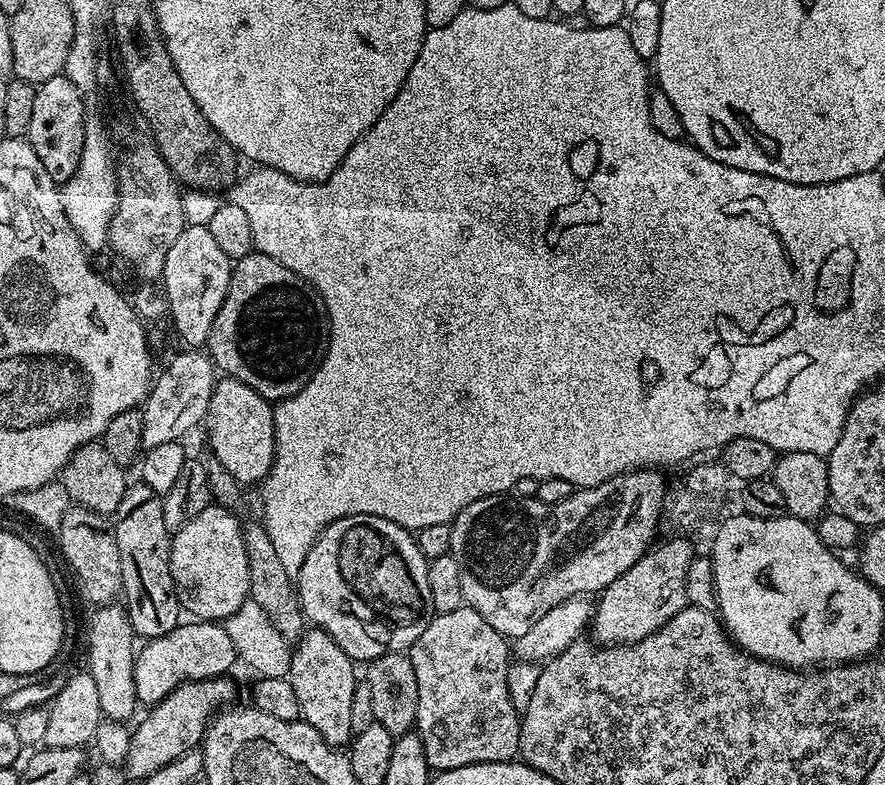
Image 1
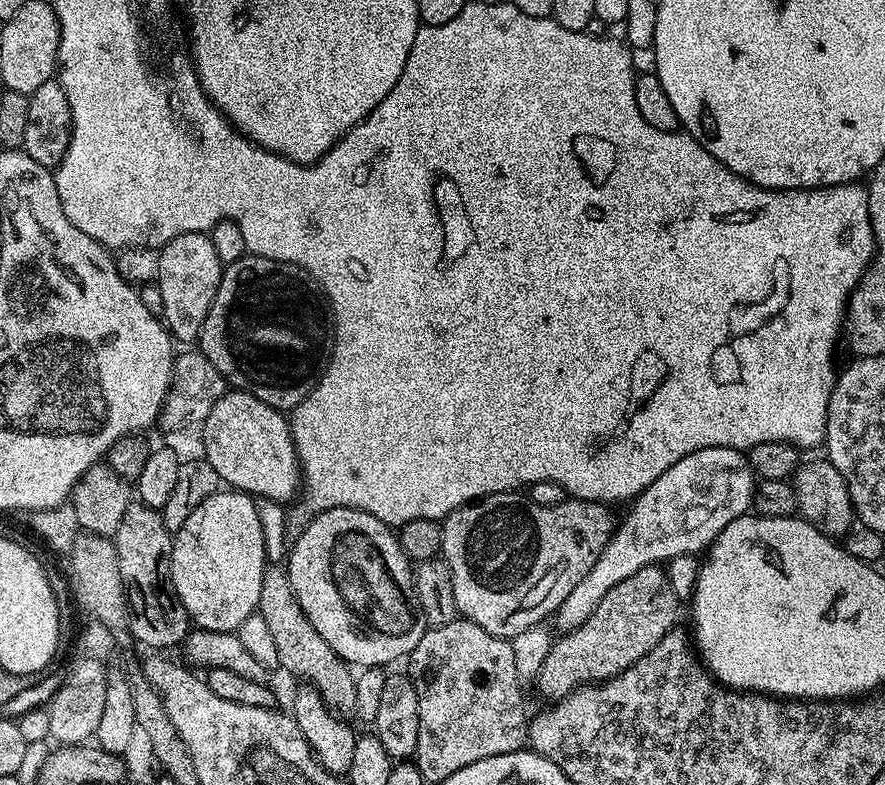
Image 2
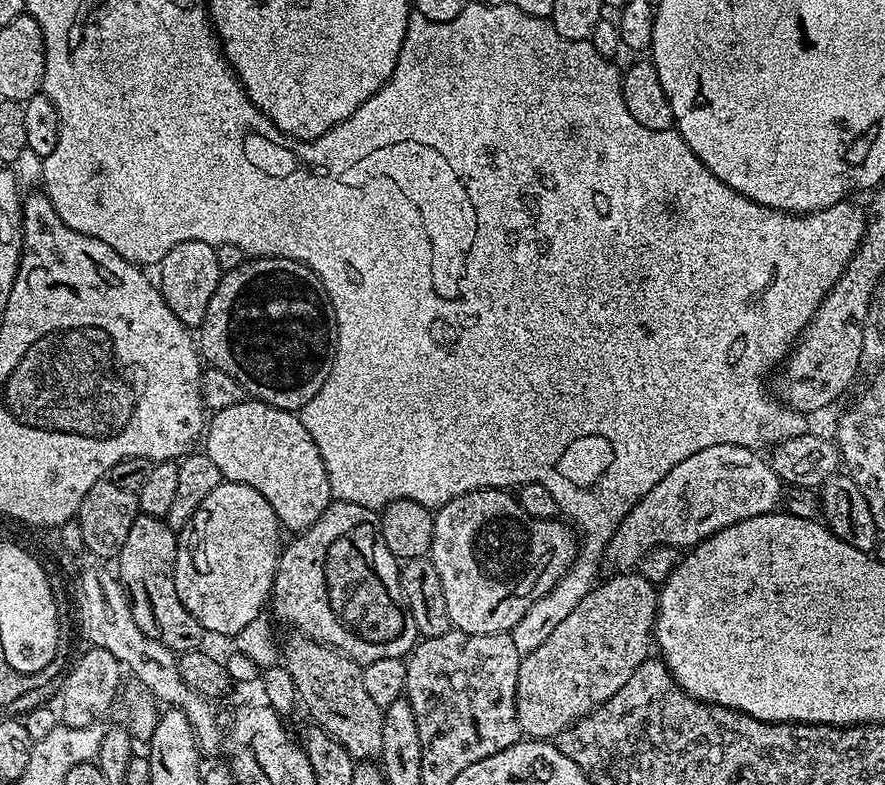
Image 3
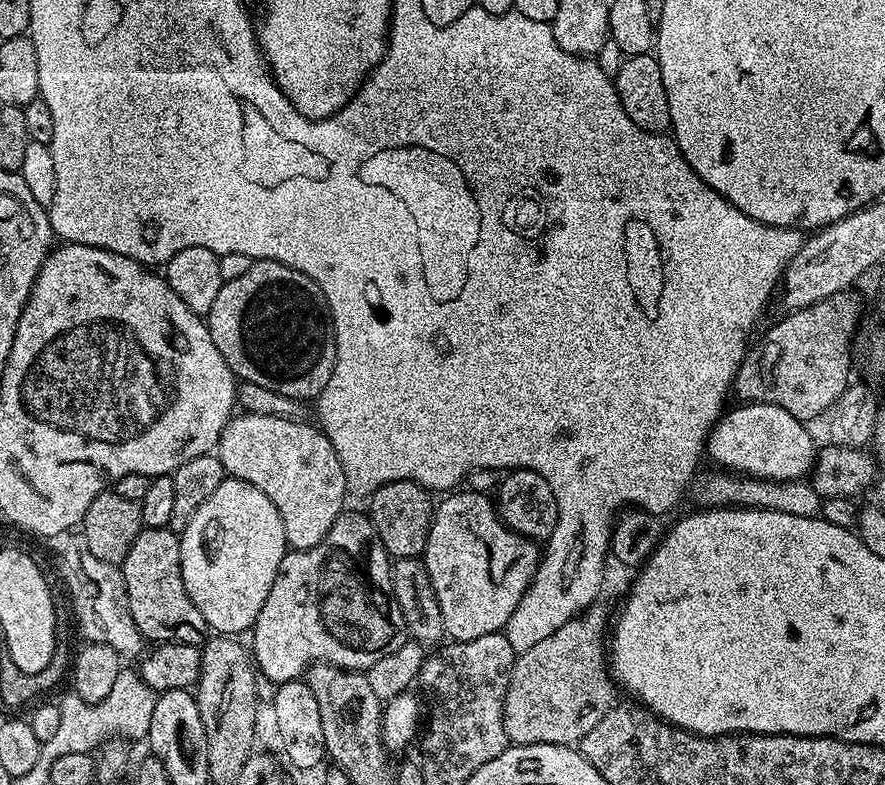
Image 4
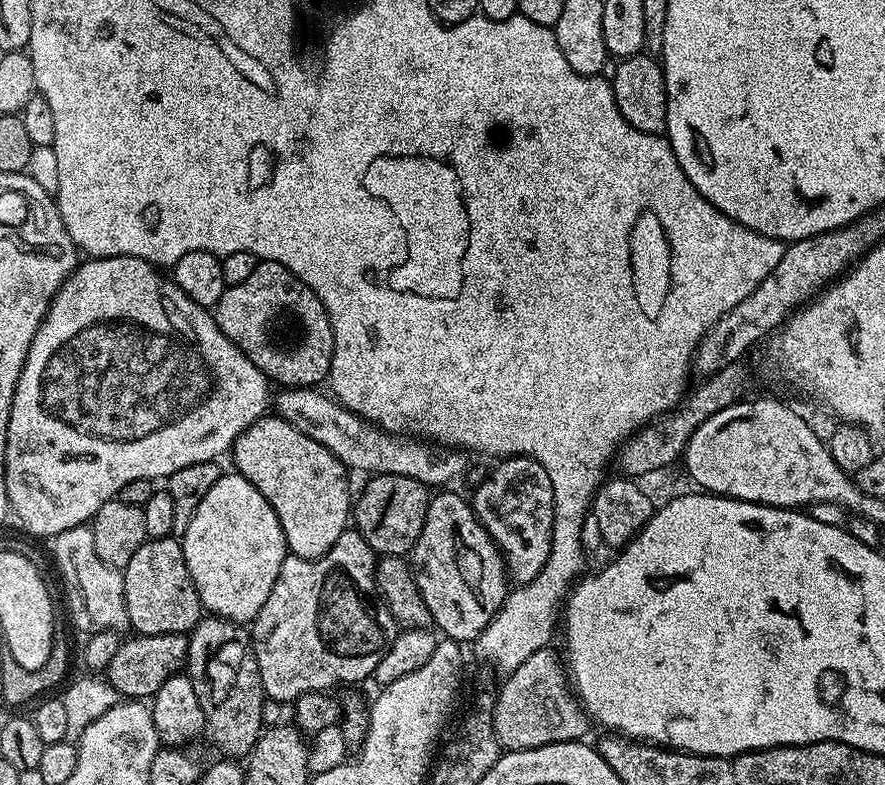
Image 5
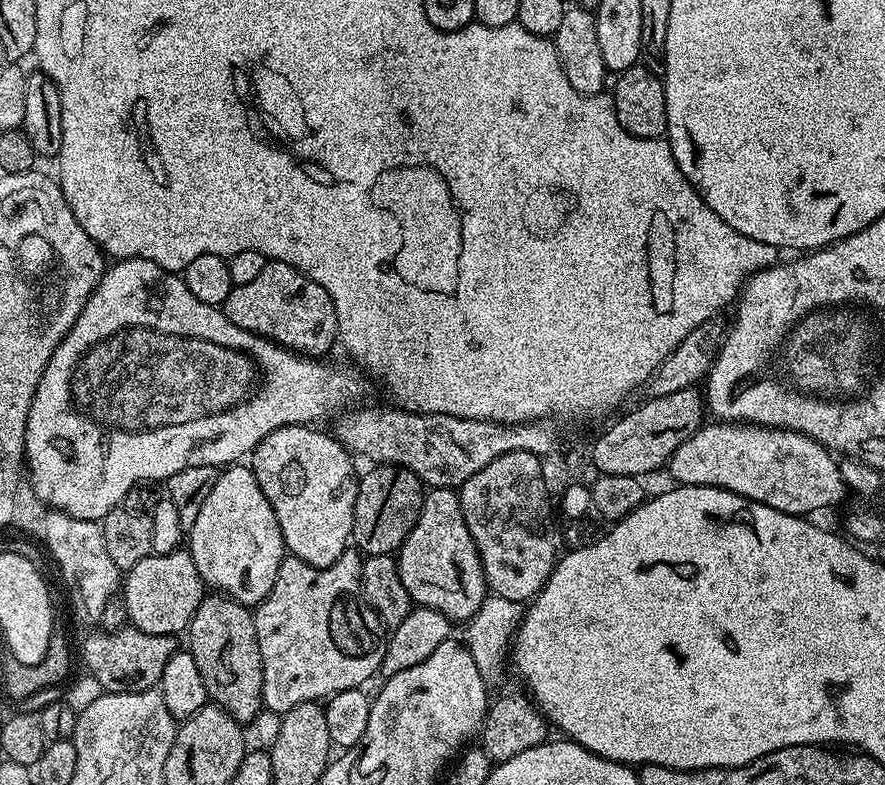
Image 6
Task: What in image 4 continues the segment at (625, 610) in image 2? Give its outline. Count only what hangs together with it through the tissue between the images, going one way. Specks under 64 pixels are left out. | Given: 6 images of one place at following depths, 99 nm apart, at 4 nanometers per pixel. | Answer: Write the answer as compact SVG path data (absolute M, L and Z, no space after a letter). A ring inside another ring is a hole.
M597 602L585 608L570 622L558 626L550 638L542 638L530 650L519 653L510 674L510 686L504 699L504 725L509 741L517 744L562 744L576 746L617 703L618 685L612 679L610 656L606 651L606 633L610 628L610 616Z

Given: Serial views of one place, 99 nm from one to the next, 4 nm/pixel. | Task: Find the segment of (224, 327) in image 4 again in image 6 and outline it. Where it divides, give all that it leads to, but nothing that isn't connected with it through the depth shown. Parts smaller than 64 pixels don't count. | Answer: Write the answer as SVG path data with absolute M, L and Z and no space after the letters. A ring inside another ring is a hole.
M268 260L251 282L232 287L224 299L222 310L234 326L250 330L255 336L264 336L281 344L289 352L313 358L323 357L337 343L336 315L330 294L306 274L281 260Z

